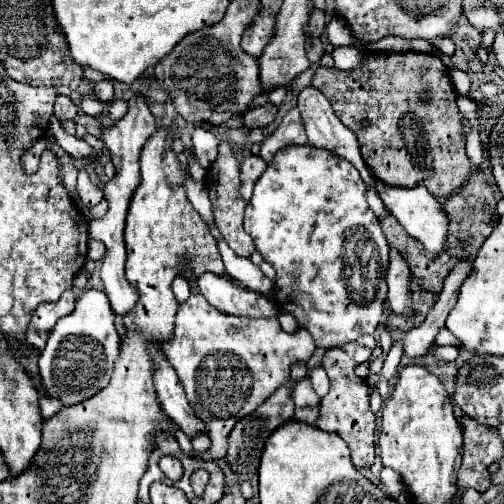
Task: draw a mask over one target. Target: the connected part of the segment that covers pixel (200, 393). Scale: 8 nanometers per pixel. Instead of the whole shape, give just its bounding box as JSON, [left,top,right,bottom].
[161,293,317,461]

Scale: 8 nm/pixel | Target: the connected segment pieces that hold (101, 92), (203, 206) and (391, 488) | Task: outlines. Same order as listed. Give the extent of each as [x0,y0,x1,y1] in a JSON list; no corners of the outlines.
[[93,79,113,103],[185,179,221,239],[381,467,403,499]]

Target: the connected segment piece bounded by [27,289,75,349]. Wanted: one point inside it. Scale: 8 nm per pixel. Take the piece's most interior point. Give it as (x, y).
(46, 315)

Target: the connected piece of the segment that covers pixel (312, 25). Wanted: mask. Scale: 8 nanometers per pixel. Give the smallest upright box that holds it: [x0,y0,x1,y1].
[309,9,325,37]

